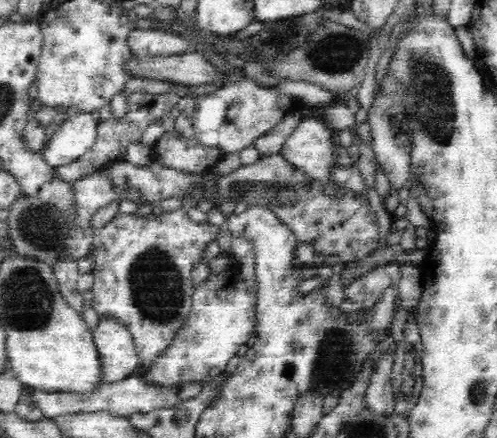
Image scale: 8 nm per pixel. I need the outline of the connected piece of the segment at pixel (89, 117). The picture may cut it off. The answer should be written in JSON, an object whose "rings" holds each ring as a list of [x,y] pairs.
{"rings":[[[80,112],[67,117],[50,134],[43,159],[53,167],[77,161],[92,149],[98,135],[98,115],[95,112]]]}

